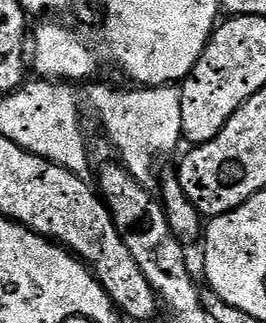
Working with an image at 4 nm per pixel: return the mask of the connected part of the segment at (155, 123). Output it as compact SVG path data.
M149 86L139 91L140 102L132 102L132 98L124 90L100 90L96 94L96 106L100 109L100 118L104 121L104 130L112 141L112 146L117 150L119 161L128 167L129 172L139 182L151 183L151 178L157 177L155 166L159 164L160 158L172 154L176 145L182 142L182 92L180 86Z

